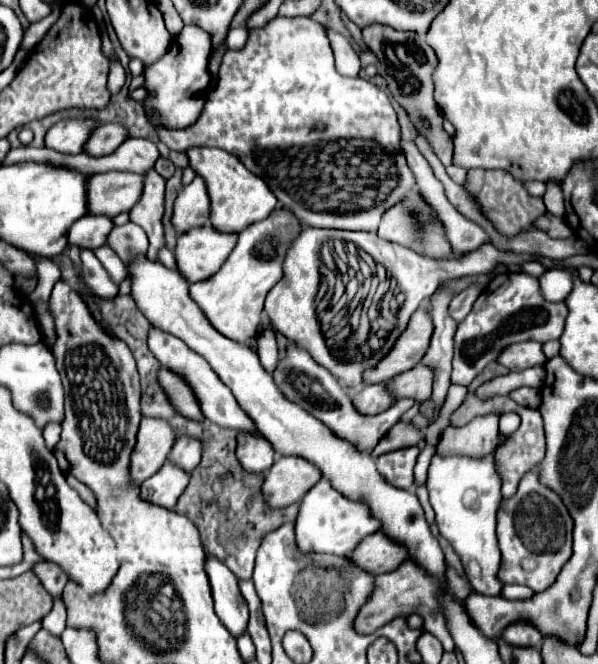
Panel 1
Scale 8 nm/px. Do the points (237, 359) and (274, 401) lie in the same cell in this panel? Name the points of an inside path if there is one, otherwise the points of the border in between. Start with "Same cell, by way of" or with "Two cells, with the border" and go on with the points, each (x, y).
Same cell, by way of (250, 384)

